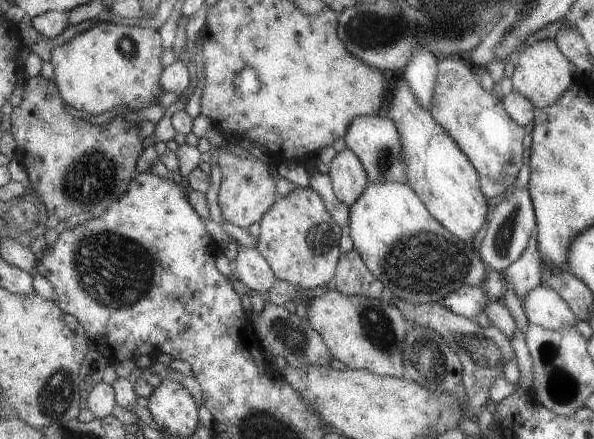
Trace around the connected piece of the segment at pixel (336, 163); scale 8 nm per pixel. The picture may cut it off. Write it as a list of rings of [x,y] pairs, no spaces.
[[[347,147],[335,154],[329,164],[328,173],[335,197],[347,207],[351,207],[368,187],[368,173],[360,157]]]

